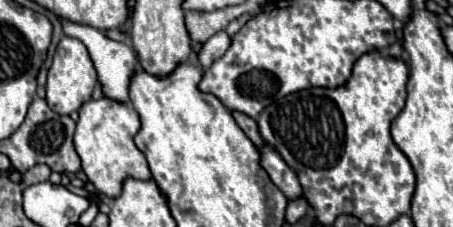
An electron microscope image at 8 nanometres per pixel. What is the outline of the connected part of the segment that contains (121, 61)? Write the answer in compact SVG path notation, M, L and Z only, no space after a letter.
M58 18L60 24L62 24L62 32L66 36L72 36L72 38L78 38L90 58L92 58L92 64L96 68L96 74L98 74L98 82L102 84L102 92L106 98L110 100L116 100L116 102L128 102L128 88L130 88L130 80L134 76L134 72L138 70L138 60L136 56L132 54L132 48L124 42L116 42L112 38L108 38L104 32L100 32L98 28L92 28L92 26L86 26L86 24L78 24L78 22L70 22L66 18Z

